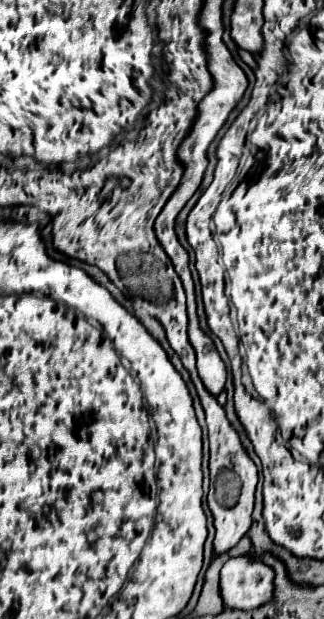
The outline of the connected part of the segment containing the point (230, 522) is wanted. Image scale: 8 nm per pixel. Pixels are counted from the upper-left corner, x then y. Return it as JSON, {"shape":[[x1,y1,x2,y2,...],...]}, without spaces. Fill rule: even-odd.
{"shape":[[212,491,208,495,208,505,214,515,214,527,216,527,216,539,214,539,214,549,220,553,230,551,236,547,236,543,246,537,250,525,252,525,252,511,254,511,254,497,242,497,238,499,238,505,232,509,222,509]]}

